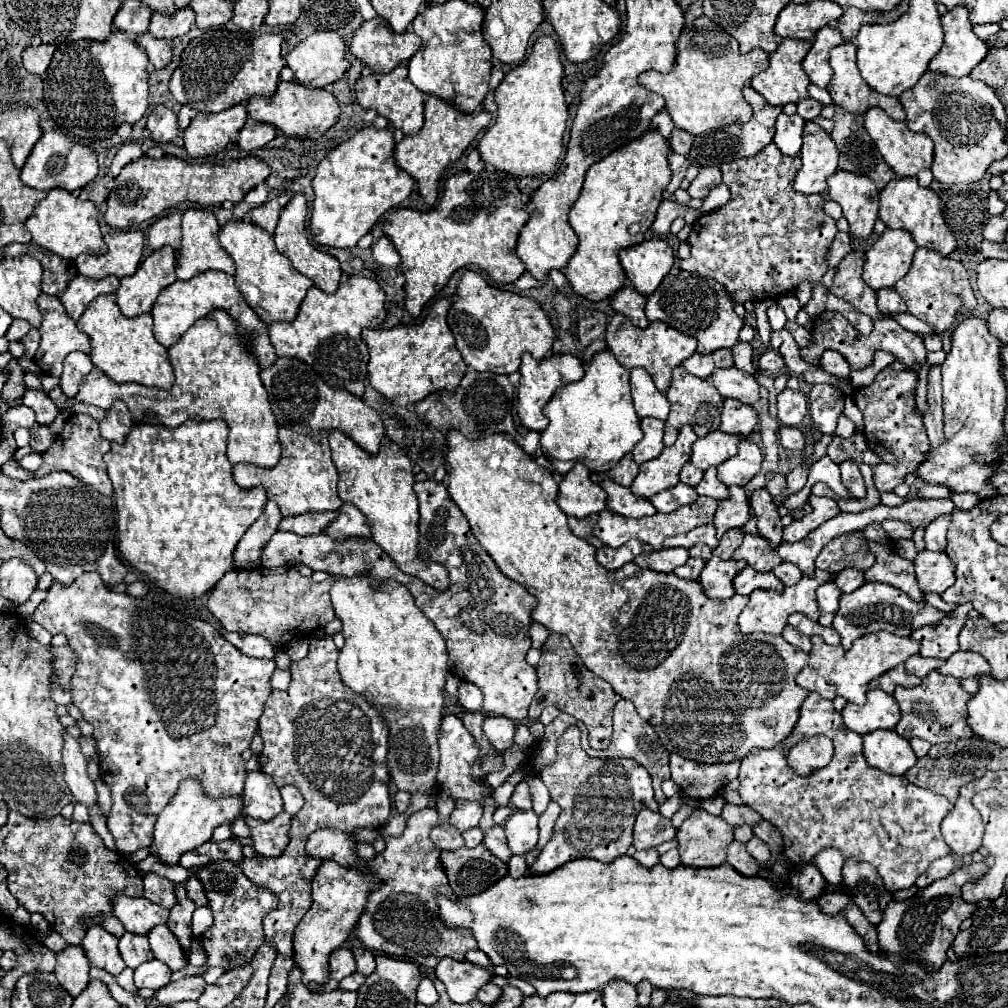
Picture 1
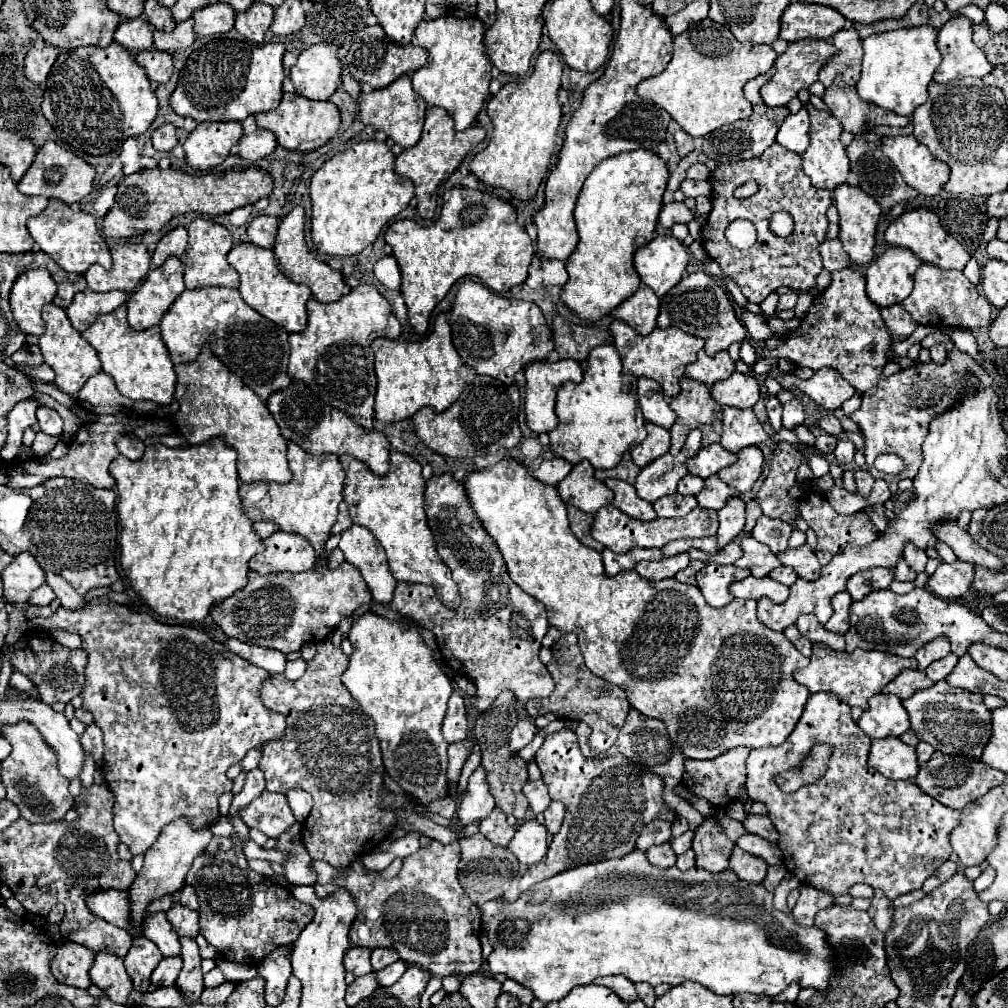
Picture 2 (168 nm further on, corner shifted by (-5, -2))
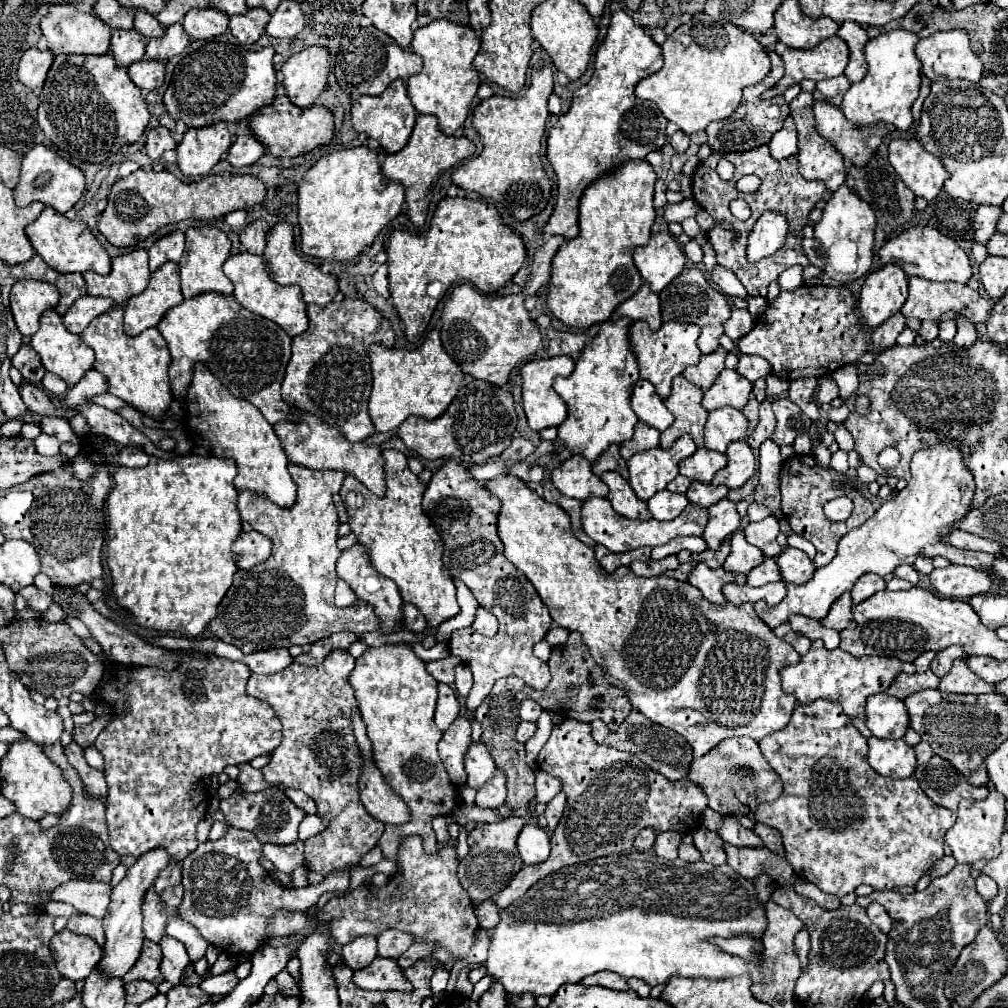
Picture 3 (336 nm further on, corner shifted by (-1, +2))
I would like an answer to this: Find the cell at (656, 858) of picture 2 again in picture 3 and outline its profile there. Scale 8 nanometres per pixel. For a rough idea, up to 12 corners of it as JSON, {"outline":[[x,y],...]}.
{"outline":[[660,832],[654,852],[666,860],[678,856],[678,832]]}

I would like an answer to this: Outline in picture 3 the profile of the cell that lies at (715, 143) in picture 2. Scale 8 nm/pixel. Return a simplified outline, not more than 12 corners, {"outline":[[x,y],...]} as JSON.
{"outline":[[770,52],[768,76],[744,88],[738,110],[706,128],[714,152],[768,144],[790,114],[786,100],[760,94],[782,76]]}

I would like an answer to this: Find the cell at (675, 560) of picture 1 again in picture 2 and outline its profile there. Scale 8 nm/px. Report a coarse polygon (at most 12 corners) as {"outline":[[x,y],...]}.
{"outline":[[688,554],[638,562],[642,578],[664,580],[688,566]]}

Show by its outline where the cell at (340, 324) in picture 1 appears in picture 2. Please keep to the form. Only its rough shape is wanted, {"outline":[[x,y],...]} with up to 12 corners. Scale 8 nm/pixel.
{"outline":[[374,286],[308,300],[288,374],[372,430],[376,338],[400,322]]}

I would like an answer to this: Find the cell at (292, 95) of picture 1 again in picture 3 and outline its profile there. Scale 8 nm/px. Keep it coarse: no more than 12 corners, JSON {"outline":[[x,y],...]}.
{"outline":[[288,96],[250,116],[250,130],[272,156],[292,158],[328,144],[326,106]]}

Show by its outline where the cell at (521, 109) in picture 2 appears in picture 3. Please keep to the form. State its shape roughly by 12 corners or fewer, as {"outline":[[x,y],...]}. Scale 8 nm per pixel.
{"outline":[[552,68],[472,118],[484,150],[452,182],[516,220],[550,200],[542,164]]}

